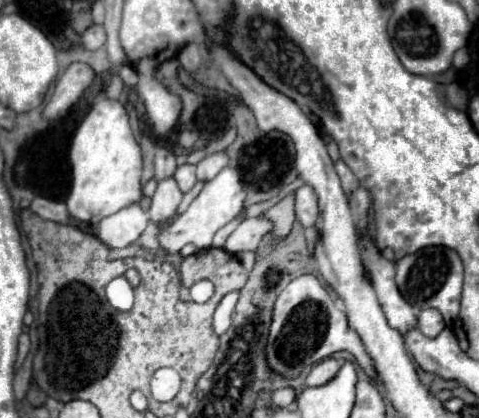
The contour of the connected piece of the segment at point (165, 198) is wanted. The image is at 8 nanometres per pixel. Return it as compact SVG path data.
M173 177L159 181L157 191L153 195L153 201L151 201L151 209L149 209L151 221L159 227L169 223L177 215L177 207L181 203L181 197L183 197L183 193L179 191Z

